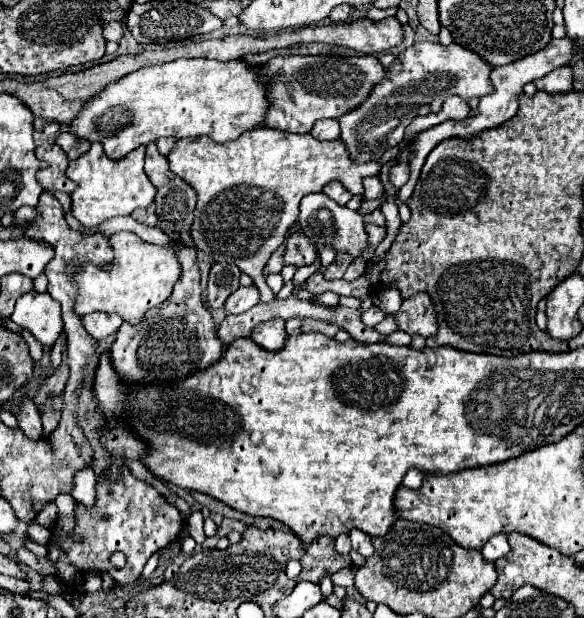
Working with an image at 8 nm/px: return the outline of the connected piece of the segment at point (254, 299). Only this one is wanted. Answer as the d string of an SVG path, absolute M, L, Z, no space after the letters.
M239 286L237 292L233 292L233 296L229 296L229 300L225 302L225 308L229 314L243 314L249 308L253 308L255 304L259 304L259 292L255 286Z

